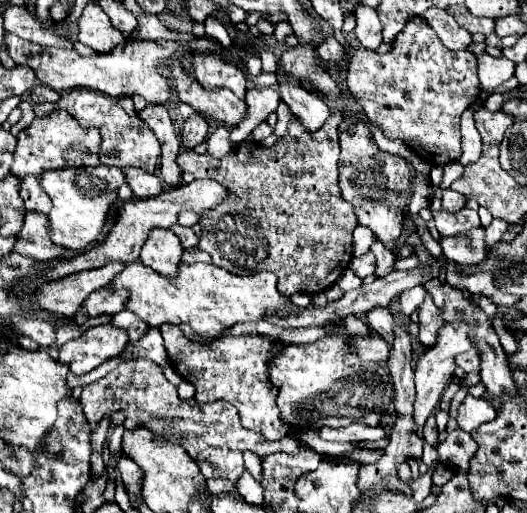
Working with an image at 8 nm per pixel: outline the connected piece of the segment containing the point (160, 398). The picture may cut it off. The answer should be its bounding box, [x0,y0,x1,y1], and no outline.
[81,359,303,481]

